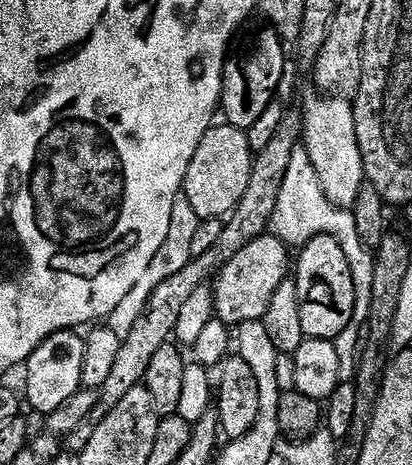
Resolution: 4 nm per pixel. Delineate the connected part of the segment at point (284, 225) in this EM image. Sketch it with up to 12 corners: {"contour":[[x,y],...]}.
{"contour":[[303,143],[289,159],[270,236],[335,237],[355,274],[351,329],[369,319],[374,252],[334,205]]}

